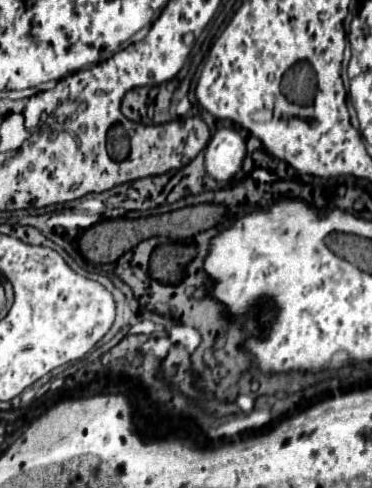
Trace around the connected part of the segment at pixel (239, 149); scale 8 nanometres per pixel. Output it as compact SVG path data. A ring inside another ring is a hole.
M219 128L205 148L205 170L215 180L229 180L241 168L245 140L231 128Z

